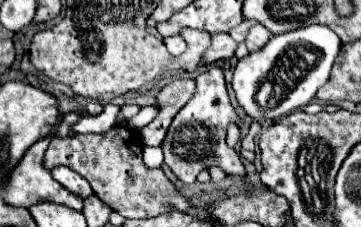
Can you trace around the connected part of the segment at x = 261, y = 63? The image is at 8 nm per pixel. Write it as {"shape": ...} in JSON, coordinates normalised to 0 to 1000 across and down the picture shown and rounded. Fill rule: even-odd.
{"shape":[[[859,106],[776,159],[753,159],[753,176],[720,229],[698,229],[654,282],[648,335],[643,335],[643,388],[654,405],[659,458],[676,476],[681,511],[693,511],[709,537],[726,537],[737,520],[770,529],[792,511],[798,493],[842,476],[848,458],[864,449],[881,388],[909,352],[914,300],[942,229],[942,203],[947,203],[942,167],[931,159],[931,141],[914,141],[903,106]],[[765,344],[770,344],[770,370],[781,379],[781,441],[770,449],[765,476],[720,476],[704,441],[720,370],[731,352],[759,361]]]}

